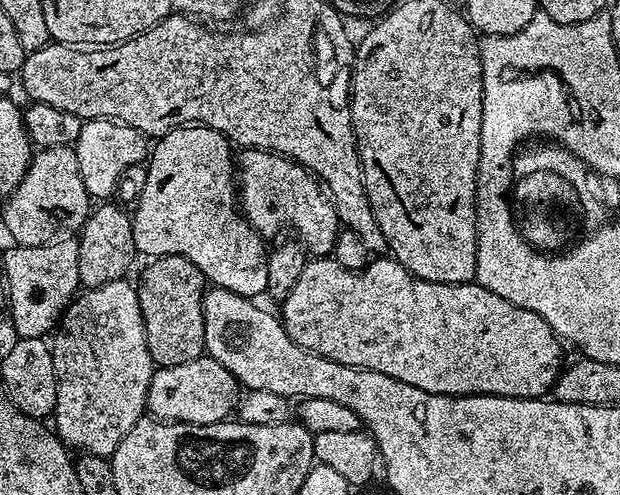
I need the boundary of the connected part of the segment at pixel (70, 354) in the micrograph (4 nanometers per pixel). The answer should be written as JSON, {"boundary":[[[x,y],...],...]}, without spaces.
{"boundary":[[[112,281],[78,292],[51,337],[57,380],[51,421],[57,436],[81,455],[112,458],[123,443],[123,435],[146,412],[145,399],[155,366],[151,351],[147,351],[137,291],[127,282]]]}

